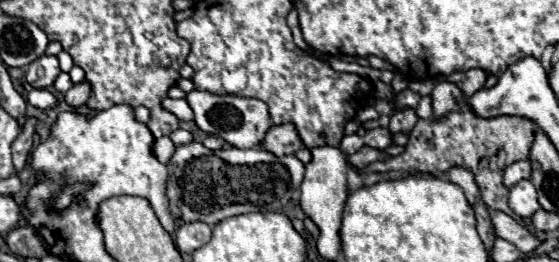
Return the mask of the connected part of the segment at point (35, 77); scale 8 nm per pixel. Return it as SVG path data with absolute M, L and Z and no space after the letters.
M40 56L36 58L26 72L26 80L32 88L50 88L56 80L56 76L60 74L60 66L58 66L58 58L56 56Z

